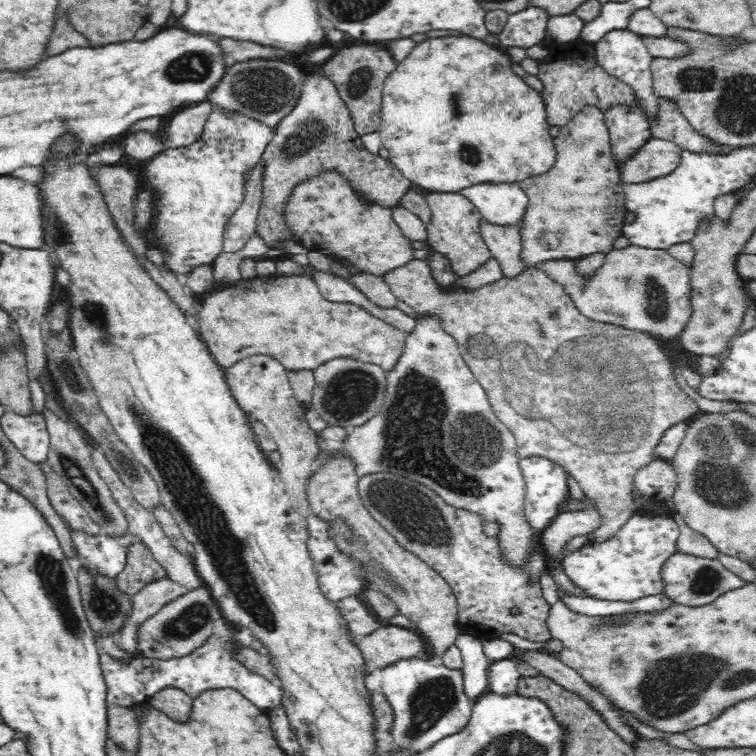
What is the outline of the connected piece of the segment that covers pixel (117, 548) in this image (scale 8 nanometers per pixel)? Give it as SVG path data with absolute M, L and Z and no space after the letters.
M71 528L69 530L74 548L78 553L75 567L77 567L76 564L79 564L79 567L86 567L88 571L96 575L104 575L110 579L116 579L118 573L126 566L128 547L137 539L133 533L124 533L116 538L106 534L90 536L81 530L71 530Z

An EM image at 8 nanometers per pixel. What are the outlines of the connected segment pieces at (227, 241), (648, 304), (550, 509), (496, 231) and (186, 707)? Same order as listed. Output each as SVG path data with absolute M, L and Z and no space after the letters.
M260 159L245 174L246 192L242 206L230 216L223 237L223 252L236 254L244 250L244 245L257 230L257 217L262 203L264 189L264 161Z
M630 244L626 250L606 255L602 267L590 278L581 276L576 266L578 261L559 259L542 262L536 268L561 284L578 311L591 320L666 340L679 337L689 324L692 314L690 271L667 250Z
M530 456L530 458L520 459L520 461L519 468L526 485L524 514L530 526L536 531L542 532L560 513L561 506L570 495L566 484L568 474L556 462L546 457Z
M483 218L481 236L492 257L500 263L504 278L514 278L527 270L527 265L521 260L522 241L518 228L498 227Z
M164 688L156 692L148 704L180 723L187 721L192 714L192 699L174 688Z

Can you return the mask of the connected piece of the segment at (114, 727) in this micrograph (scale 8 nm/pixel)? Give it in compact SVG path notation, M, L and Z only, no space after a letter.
M108 705L107 734L119 748L134 753L139 750L140 732L137 714L130 707Z

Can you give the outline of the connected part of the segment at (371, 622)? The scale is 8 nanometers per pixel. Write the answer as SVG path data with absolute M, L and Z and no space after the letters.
M360 595L351 596L340 599L335 602L338 611L342 613L342 617L346 619L346 627L348 634L353 637L360 638L372 634L374 630L382 628L387 624L372 611L368 610L368 606L362 601Z

